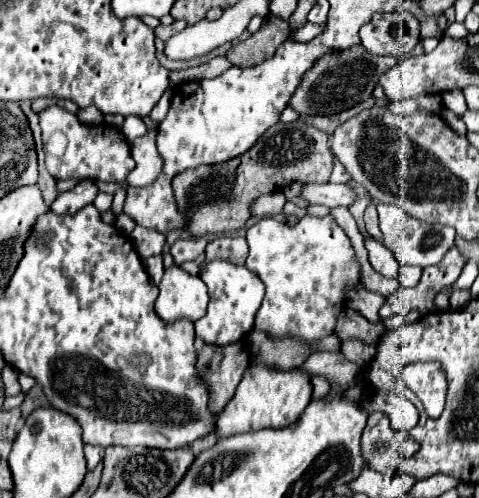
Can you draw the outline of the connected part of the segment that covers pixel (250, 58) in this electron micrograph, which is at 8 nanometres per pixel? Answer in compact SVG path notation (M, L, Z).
M270 15L264 19L262 27L250 35L246 41L232 45L226 53L226 59L236 67L254 67L262 61L270 59L280 43L284 43L290 35L290 27L286 21Z

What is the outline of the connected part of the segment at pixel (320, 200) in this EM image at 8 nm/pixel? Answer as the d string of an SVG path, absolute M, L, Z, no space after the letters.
M306 185L304 199L308 199L312 205L326 205L330 209L334 207L350 207L356 201L356 191L348 185Z

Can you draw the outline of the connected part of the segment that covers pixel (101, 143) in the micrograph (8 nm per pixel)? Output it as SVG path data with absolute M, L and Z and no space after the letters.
M52 105L38 115L46 151L46 169L54 179L94 179L122 183L132 171L134 159L130 155L130 145L118 127L106 123L84 125L76 115L58 105Z

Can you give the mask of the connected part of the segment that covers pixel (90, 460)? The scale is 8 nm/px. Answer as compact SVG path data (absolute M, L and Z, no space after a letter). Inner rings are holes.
M86 445L84 447L84 455L86 455L86 465L92 471L100 463L100 459L102 459L102 449L94 447L94 445Z

